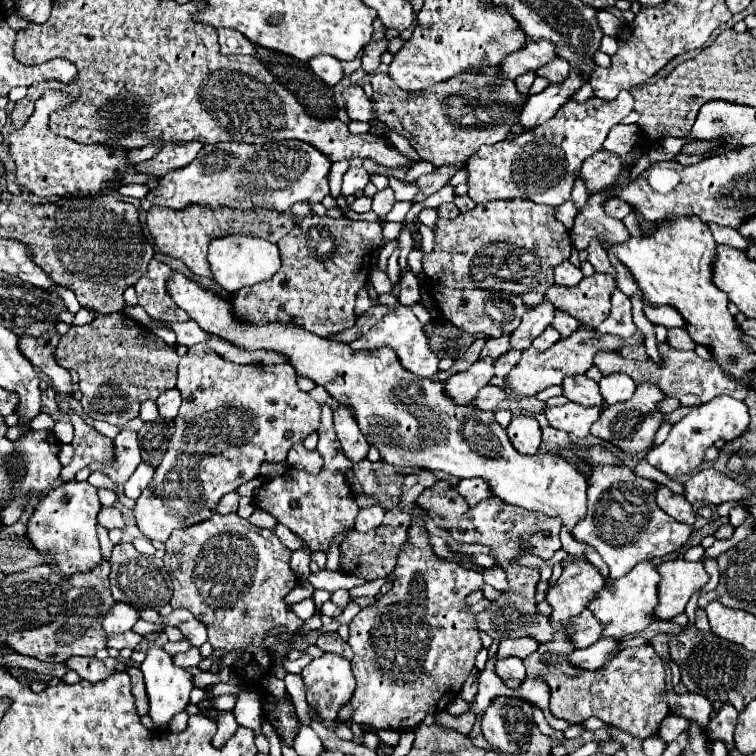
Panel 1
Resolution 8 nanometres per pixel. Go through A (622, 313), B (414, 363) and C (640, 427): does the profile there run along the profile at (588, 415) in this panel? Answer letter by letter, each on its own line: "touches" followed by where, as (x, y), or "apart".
A: apart
B: apart
C: touches (597, 419)

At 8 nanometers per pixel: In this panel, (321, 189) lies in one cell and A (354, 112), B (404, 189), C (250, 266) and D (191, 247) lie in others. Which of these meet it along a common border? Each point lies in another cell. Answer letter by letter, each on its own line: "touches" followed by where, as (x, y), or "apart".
A: apart
B: apart
C: apart
D: touches (230, 206)

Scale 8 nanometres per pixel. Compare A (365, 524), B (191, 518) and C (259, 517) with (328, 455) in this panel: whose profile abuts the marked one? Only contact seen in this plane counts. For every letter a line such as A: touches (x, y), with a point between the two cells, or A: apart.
A: touches (354, 518)
B: touches (319, 416)
C: touches (268, 513)

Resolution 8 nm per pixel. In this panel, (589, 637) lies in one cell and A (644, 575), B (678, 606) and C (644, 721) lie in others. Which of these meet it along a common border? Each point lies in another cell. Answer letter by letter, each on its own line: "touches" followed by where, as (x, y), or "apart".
A: touches (599, 620)
B: apart
C: touches (571, 636)

